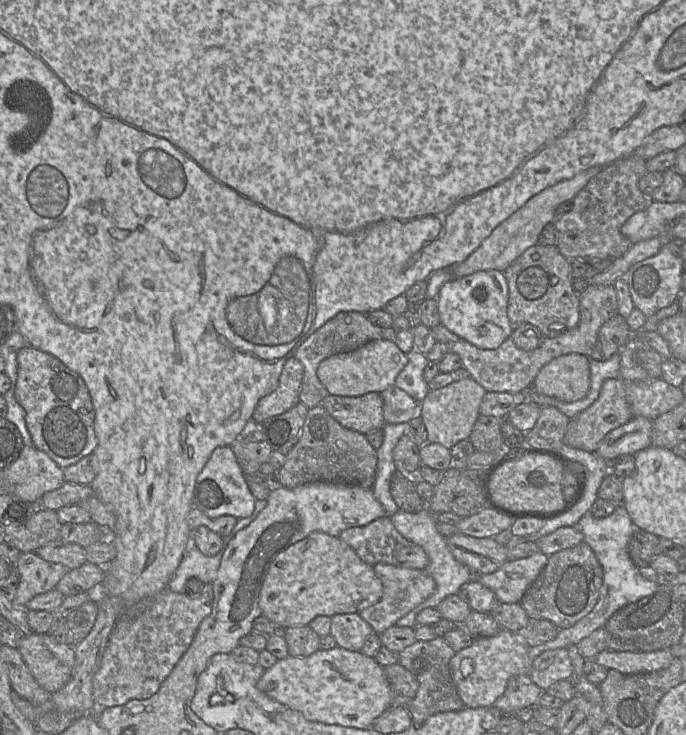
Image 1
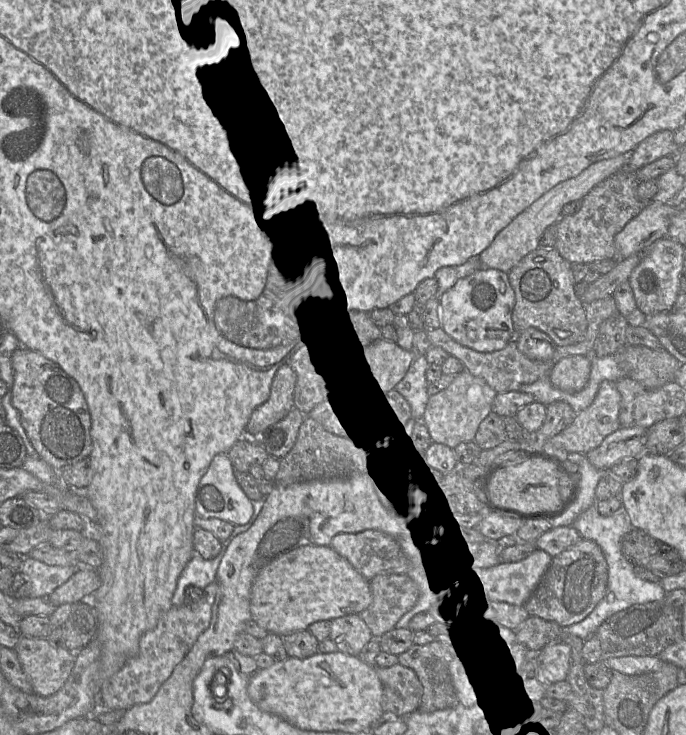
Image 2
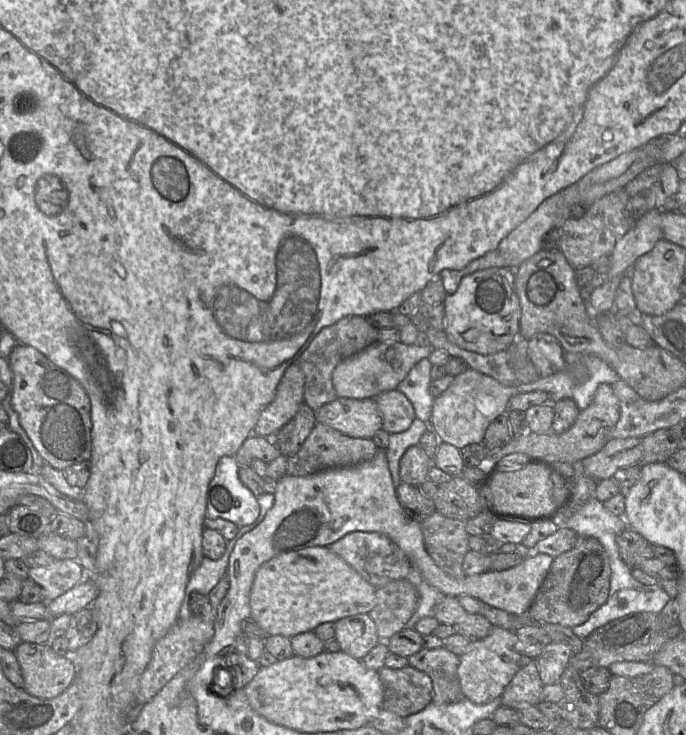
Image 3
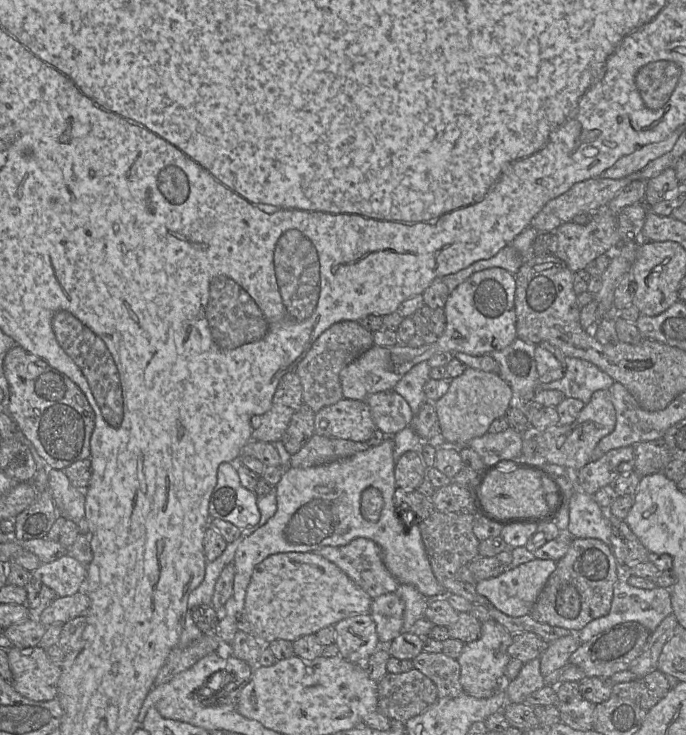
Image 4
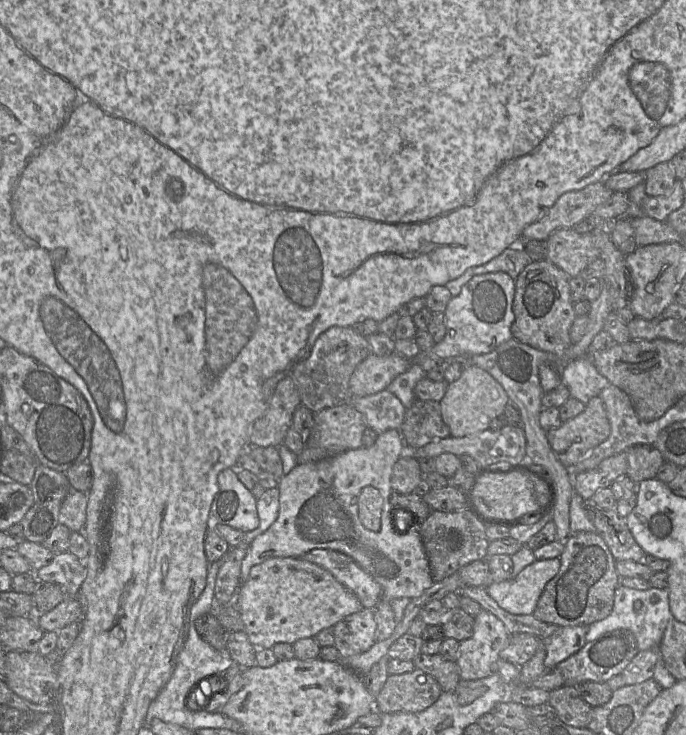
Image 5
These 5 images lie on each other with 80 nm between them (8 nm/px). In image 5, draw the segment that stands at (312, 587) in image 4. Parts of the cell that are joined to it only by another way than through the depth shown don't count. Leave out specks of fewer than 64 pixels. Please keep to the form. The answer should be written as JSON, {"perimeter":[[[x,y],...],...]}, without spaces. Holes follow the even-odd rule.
{"perimeter":[[[272,557],[251,568],[249,577],[241,583],[227,604],[241,613],[244,632],[257,649],[272,648],[276,643],[294,644],[303,638],[315,637],[321,630],[333,627],[348,615],[363,609],[357,596],[339,583],[322,567],[301,557]]]}

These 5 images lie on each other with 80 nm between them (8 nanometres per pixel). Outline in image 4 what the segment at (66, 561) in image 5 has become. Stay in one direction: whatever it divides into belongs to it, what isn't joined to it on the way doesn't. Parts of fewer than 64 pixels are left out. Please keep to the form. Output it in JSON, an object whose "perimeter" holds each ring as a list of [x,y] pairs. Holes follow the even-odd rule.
{"perimeter":[[[69,553],[48,563],[41,563],[33,570],[33,579],[51,588],[58,597],[69,596],[83,590],[87,576],[87,565]]]}

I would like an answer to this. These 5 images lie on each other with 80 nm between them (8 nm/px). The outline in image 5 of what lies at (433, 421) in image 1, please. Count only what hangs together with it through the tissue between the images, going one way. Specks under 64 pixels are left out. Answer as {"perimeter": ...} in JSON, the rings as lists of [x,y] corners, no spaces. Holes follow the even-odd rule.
{"perimeter":[[[471,365],[465,367],[460,378],[448,384],[439,402],[443,421],[450,429],[450,436],[465,437],[487,430],[492,420],[502,417],[509,397],[504,388],[485,370]]]}

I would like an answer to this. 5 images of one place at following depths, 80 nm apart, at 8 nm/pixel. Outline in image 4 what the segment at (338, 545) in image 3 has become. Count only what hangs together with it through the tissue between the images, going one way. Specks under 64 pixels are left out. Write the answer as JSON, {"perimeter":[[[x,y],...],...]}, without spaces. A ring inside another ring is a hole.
{"perimeter":[[[358,537],[344,546],[325,546],[315,552],[339,567],[372,599],[395,592],[400,583],[386,568],[380,547]]]}

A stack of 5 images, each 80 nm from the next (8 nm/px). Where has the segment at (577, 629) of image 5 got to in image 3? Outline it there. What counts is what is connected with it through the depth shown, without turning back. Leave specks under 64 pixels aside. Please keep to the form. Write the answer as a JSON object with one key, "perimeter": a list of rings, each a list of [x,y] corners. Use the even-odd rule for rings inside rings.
{"perimeter":[[[551,642],[547,645],[536,659],[542,683],[558,683],[572,656],[573,651],[568,644]]]}

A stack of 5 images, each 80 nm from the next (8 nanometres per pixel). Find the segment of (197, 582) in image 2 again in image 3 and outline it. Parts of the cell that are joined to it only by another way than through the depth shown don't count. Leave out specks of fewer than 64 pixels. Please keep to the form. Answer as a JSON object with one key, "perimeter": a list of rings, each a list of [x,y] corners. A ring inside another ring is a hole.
{"perimeter":[[[235,537],[232,540],[227,541],[223,555],[216,560],[204,557],[199,567],[192,573],[180,607],[179,620],[186,620],[191,617],[189,600],[193,592],[199,592],[208,596],[219,580],[226,575],[229,557],[236,542],[237,540]]]}

